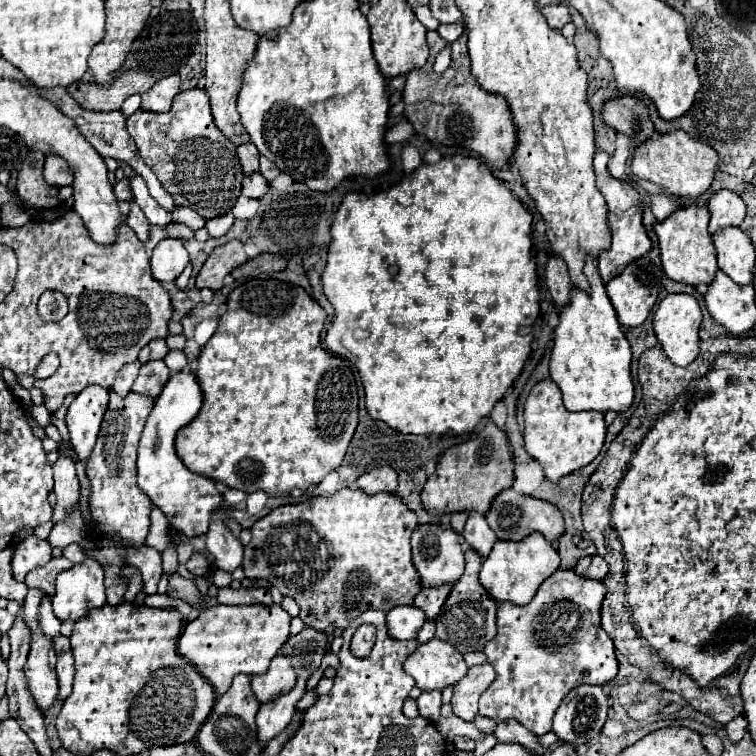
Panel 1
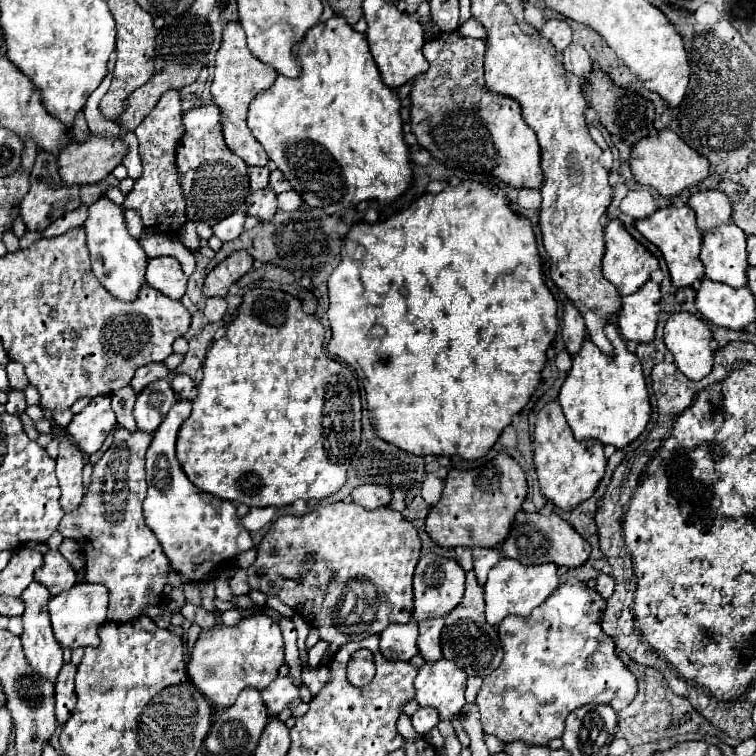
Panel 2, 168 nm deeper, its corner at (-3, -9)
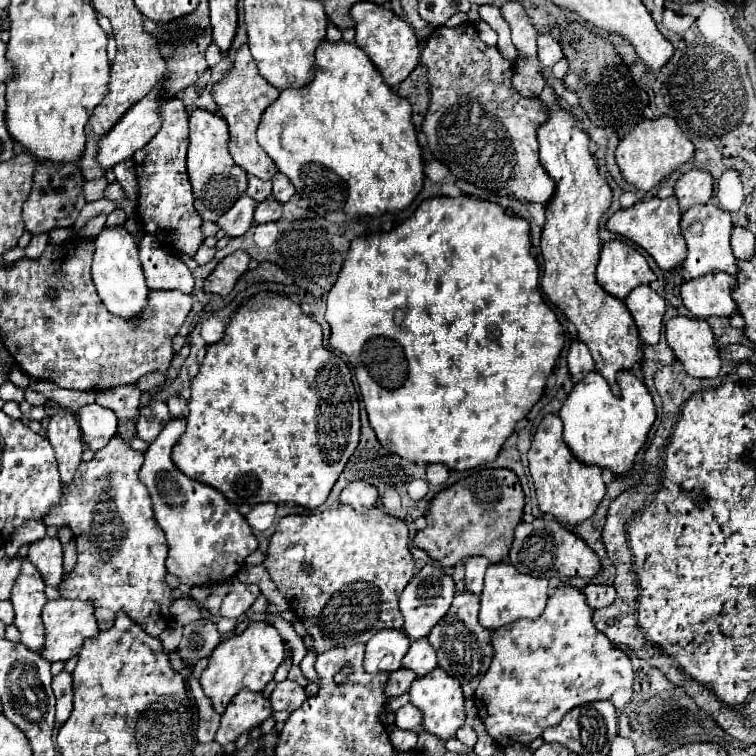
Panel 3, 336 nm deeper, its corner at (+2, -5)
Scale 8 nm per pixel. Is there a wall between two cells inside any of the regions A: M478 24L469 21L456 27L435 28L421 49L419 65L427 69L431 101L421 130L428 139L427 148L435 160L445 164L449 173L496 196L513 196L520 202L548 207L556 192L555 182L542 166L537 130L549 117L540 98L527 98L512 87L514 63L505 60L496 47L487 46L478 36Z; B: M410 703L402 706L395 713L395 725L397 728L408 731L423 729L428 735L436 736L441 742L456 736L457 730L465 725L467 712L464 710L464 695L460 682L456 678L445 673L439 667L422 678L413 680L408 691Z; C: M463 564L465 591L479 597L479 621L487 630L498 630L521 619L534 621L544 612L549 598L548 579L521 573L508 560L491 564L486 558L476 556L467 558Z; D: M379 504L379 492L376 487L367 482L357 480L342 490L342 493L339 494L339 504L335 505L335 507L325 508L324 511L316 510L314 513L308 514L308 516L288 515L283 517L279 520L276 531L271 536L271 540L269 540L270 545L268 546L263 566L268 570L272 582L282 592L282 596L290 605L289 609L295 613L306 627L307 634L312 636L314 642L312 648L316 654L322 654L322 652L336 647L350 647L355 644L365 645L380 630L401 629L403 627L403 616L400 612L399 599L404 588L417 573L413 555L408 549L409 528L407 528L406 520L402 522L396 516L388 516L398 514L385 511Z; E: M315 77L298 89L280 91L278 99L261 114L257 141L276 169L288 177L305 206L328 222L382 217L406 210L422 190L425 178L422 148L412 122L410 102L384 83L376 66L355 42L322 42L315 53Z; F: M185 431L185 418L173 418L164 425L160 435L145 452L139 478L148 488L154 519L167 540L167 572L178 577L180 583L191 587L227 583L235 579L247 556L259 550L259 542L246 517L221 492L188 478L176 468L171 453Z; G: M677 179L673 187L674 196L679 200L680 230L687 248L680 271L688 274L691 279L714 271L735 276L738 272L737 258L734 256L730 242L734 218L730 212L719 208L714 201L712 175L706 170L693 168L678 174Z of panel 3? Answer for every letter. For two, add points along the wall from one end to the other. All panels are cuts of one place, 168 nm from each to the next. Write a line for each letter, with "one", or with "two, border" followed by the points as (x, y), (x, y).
A: one
B: two, border (410, 703), (421, 713), (420, 727)
C: two, border (491, 564), (485, 569), (479, 596)
D: two, border (339, 503), (345, 503), (359, 513), (378, 505)
E: one
F: one
G: two, border (713, 200), (708, 200), (702, 204), (694, 204), (681, 213)

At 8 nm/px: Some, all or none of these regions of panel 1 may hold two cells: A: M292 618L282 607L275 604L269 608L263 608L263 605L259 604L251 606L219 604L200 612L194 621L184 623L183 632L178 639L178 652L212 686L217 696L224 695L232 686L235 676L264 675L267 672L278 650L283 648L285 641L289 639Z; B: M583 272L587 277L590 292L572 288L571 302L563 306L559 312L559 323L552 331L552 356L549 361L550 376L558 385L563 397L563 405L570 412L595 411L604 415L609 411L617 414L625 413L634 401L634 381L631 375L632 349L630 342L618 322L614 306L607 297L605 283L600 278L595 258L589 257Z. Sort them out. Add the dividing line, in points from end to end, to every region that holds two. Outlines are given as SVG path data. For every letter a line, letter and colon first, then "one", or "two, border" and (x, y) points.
A: one
B: one

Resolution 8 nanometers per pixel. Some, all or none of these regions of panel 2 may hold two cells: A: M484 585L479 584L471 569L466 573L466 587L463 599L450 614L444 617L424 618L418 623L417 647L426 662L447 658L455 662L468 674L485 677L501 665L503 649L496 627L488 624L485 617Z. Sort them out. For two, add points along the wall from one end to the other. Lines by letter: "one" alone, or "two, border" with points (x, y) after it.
A: two, border (444, 617), (439, 636), (442, 657)

